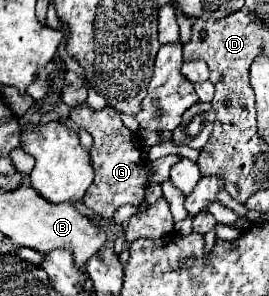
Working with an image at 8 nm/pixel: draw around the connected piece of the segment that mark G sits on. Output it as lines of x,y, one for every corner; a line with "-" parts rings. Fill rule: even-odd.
81,104
71,110
69,118
81,130
87,130
95,140
95,146
91,150
95,180
83,196
83,204
87,208
91,208
95,214
99,214
103,218
111,218
119,206
123,206
123,204
137,206
139,202
143,202
143,198
145,198
145,186
143,186
145,176
143,174
145,172
143,172
143,160
141,160
141,146
137,142
137,136
133,132
129,132
123,126
123,122
119,120
119,112
109,106
97,112
97,110

